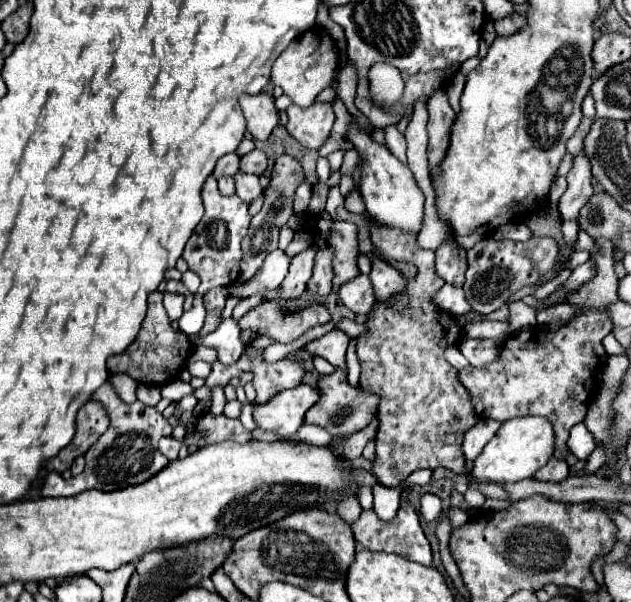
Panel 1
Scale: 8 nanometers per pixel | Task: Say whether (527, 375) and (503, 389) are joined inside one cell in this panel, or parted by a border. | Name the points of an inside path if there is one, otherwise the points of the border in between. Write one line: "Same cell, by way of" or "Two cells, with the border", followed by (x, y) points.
Same cell, by way of (515, 385)

